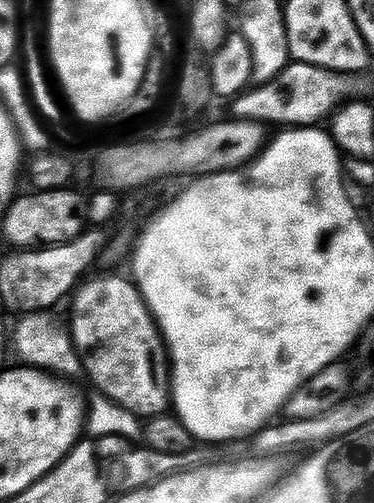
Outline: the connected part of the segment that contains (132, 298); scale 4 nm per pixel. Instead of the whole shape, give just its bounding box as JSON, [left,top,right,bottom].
[69,275,173,418]

